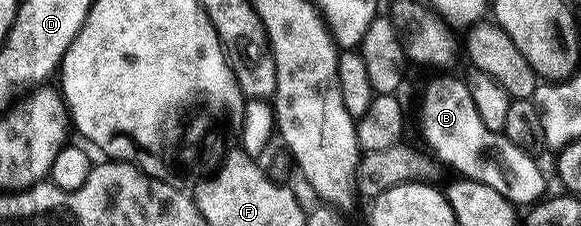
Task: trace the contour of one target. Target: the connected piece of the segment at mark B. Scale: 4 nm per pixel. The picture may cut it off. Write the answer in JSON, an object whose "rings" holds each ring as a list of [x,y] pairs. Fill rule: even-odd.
{"rings":[[[441,76],[433,79],[425,88],[421,102],[421,132],[429,144],[428,149],[441,161],[441,159],[453,166],[464,179],[472,182],[487,184],[503,194],[509,202],[516,206],[532,205],[542,199],[546,193],[545,176],[537,166],[537,160],[525,150],[515,147],[505,138],[504,133],[496,132],[487,128],[475,111],[475,104],[470,96],[470,89],[467,88],[464,79],[451,76]]]}

